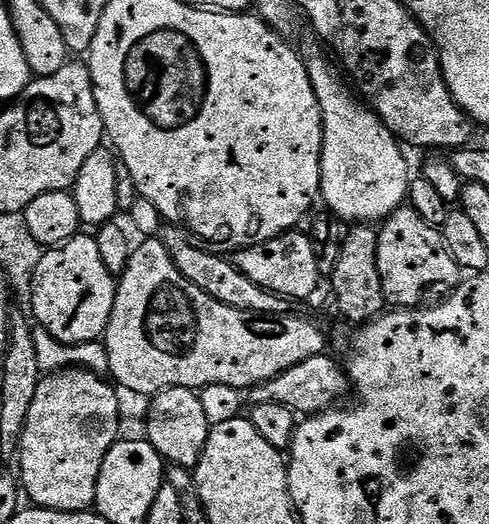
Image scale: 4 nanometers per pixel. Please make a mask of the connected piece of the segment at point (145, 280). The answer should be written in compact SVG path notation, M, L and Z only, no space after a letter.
M148 238L140 243L133 247L130 262L118 277L114 310L102 337L102 343L109 355L108 372L121 389L124 387L126 391L137 392L145 398L165 392L167 388L199 390L219 384L251 390L256 385L282 375L298 363L326 352L324 332L318 325L303 320L297 314L262 316L254 312L234 310L210 298L206 290L198 290L194 282L186 282L186 278L178 274L178 266L174 266L160 239Z

